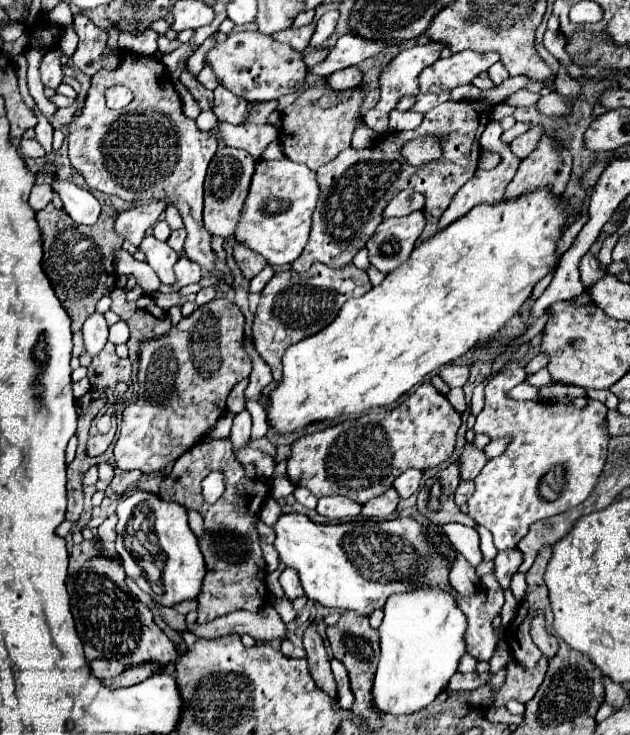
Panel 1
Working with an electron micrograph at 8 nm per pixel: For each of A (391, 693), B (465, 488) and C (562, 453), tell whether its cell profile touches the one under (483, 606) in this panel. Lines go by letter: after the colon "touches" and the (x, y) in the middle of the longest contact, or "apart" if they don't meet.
A: touches (465, 619)
B: apart
C: apart

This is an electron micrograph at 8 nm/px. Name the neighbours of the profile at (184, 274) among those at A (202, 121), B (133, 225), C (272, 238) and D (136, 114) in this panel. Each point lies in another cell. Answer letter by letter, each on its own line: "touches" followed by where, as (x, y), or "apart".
A: apart
B: apart
C: apart
D: touches (193, 261)

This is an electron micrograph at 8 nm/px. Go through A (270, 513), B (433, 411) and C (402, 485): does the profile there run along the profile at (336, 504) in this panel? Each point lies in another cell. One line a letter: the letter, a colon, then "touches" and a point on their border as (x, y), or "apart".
A: apart
B: touches (341, 496)
C: apart

